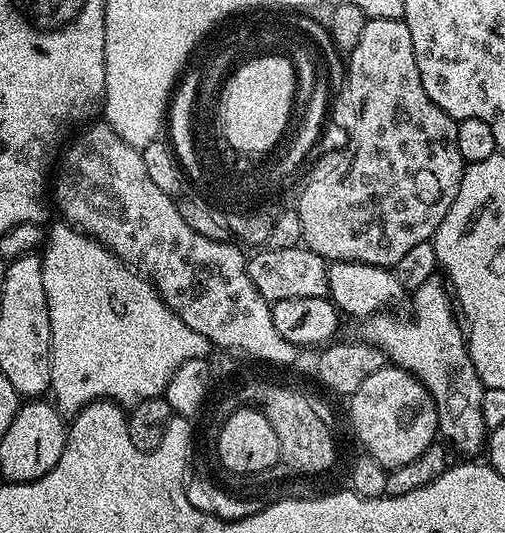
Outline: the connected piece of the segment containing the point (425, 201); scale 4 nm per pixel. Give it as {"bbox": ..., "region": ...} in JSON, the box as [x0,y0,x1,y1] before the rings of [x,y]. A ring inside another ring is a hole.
{"bbox":[295,18,466,268],"region":[[[366,18],[363,25],[363,37],[359,37],[359,45],[348,52],[347,73],[339,89],[339,93],[331,103],[331,121],[343,126],[348,134],[349,142],[344,150],[332,155],[320,156],[321,171],[317,171],[305,183],[301,196],[295,199],[295,210],[299,213],[299,225],[303,225],[301,243],[314,251],[326,261],[342,263],[343,261],[355,261],[363,265],[375,265],[376,267],[396,268],[396,263],[401,263],[420,243],[428,244],[434,233],[439,229],[443,217],[447,217],[447,209],[451,209],[451,201],[455,201],[455,193],[459,193],[461,178],[466,169],[466,162],[462,159],[459,149],[455,145],[455,133],[457,132],[457,120],[453,119],[431,97],[427,97],[427,89],[423,89],[423,81],[419,77],[419,65],[415,65],[415,49],[411,45],[411,29],[407,29],[404,18],[400,19],[374,19]]]}

